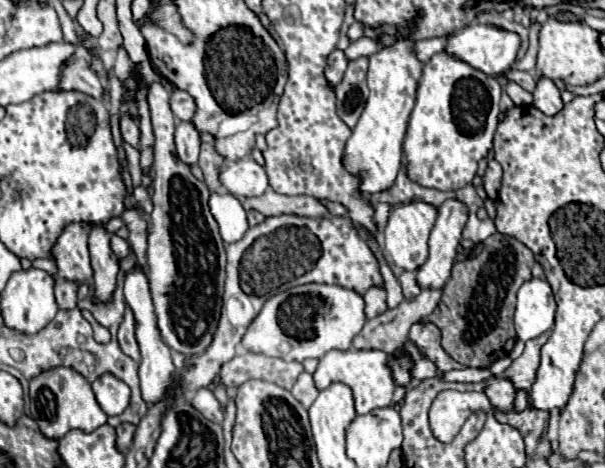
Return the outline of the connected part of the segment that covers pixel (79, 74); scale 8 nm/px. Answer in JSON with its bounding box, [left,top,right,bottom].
[57,56,105,98]

